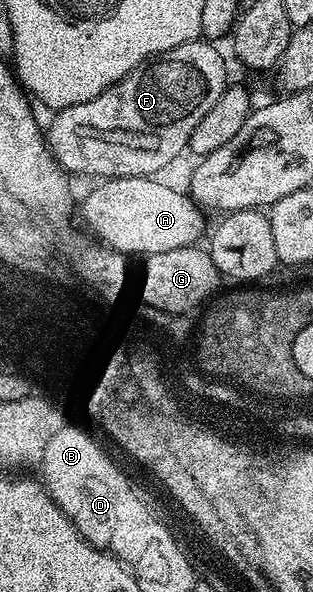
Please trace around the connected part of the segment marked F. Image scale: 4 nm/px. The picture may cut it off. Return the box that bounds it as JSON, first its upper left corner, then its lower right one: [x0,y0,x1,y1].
[45,39,229,179]

